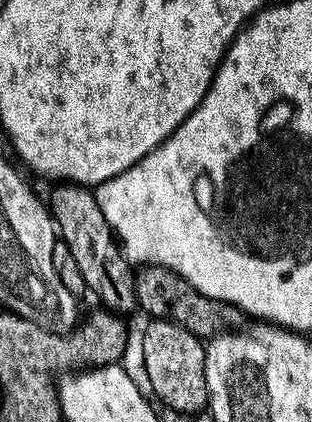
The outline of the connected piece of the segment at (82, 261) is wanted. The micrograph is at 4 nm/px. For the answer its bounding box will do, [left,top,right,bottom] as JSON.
[46,182,136,314]

